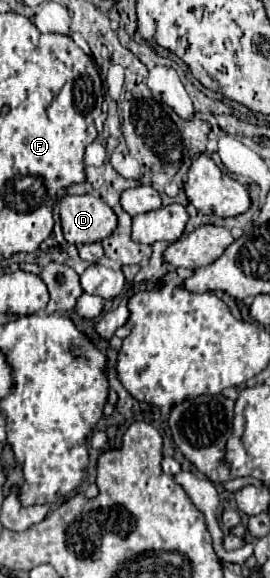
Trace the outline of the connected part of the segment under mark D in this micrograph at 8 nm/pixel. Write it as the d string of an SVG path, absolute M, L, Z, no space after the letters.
M91 194L63 196L61 226L69 244L101 242L117 228L117 216L101 198Z

